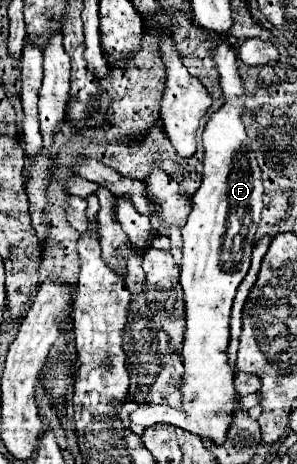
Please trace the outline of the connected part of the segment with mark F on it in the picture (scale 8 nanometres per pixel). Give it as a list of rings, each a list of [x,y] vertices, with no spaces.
[[[221,44],[217,46],[213,60],[221,76],[225,106],[209,118],[203,130],[203,182],[193,196],[193,208],[189,212],[187,224],[181,228],[185,240],[181,264],[185,332],[181,348],[183,374],[179,382],[183,404],[181,408],[141,404],[131,414],[131,422],[145,428],[153,424],[171,424],[203,440],[209,440],[211,444],[223,444],[227,440],[227,430],[233,422],[233,414],[241,410],[241,396],[233,386],[235,372],[227,360],[227,346],[231,338],[229,316],[237,286],[249,270],[253,238],[263,208],[263,184],[255,152],[249,146],[249,138],[241,122],[243,84],[235,66],[235,50],[229,44]]]

